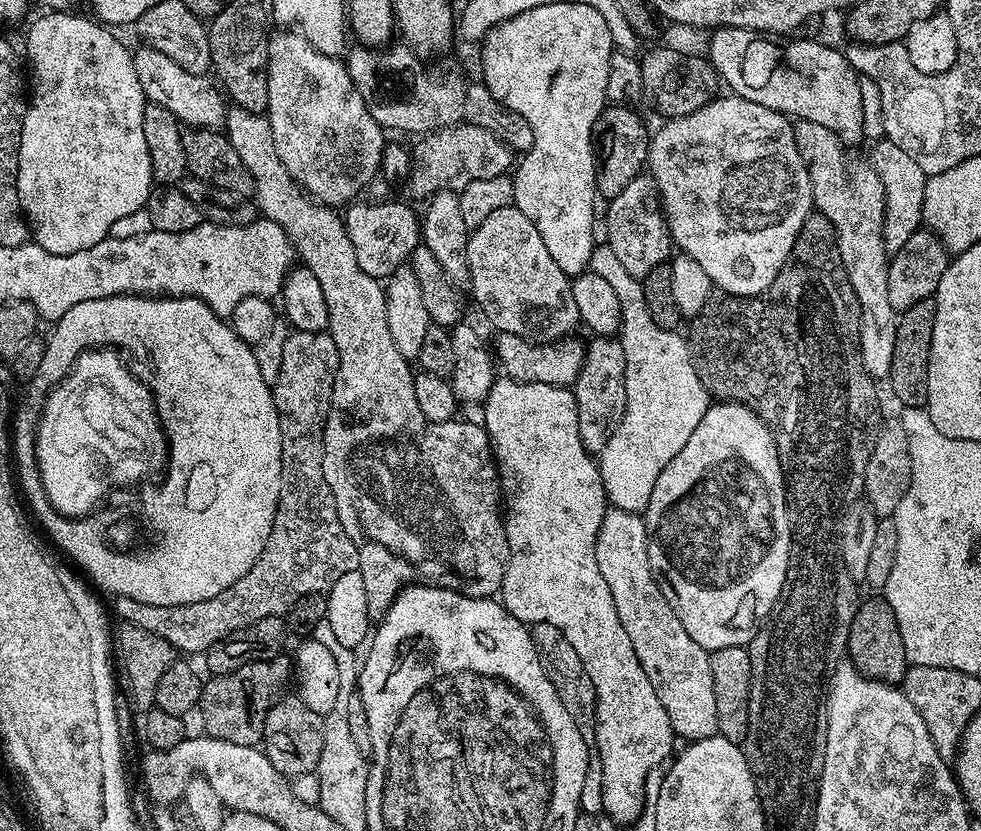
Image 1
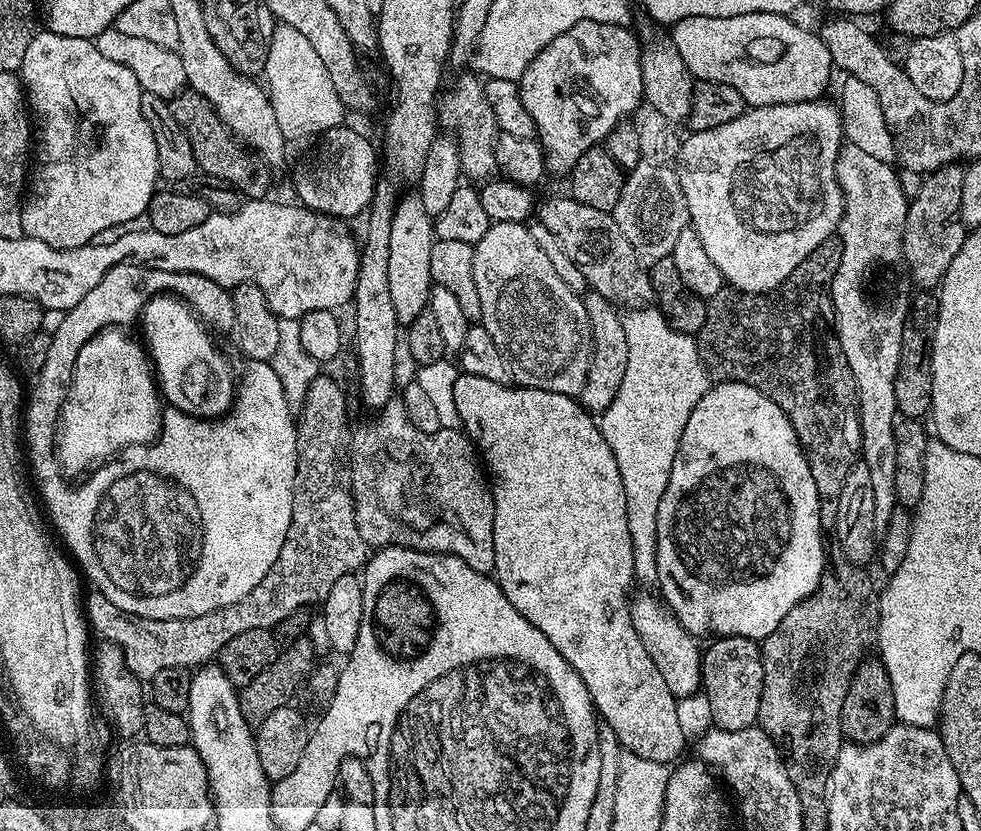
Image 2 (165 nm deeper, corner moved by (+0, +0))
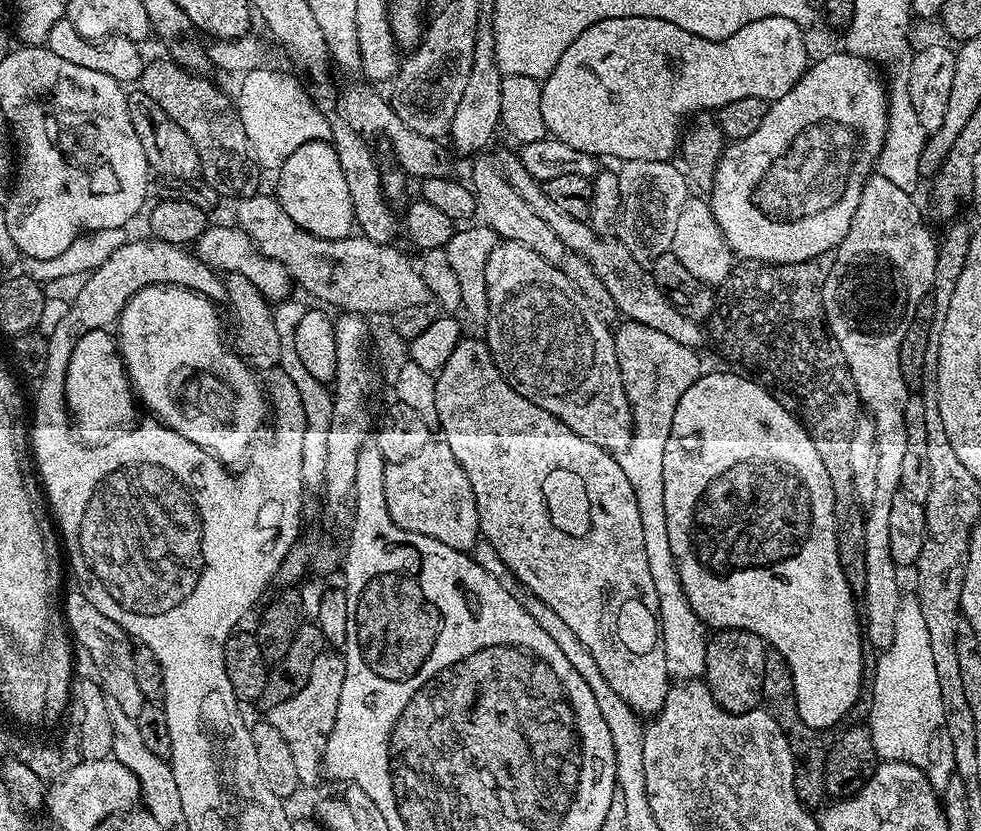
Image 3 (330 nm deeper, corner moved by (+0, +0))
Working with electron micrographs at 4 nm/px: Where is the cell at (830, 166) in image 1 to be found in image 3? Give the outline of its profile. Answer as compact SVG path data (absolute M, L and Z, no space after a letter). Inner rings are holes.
M873 174L867 181L866 179L860 185L860 197L858 198L858 210L854 210L854 218L850 222L850 230L846 230L846 238L842 238L842 242L836 247L836 261L834 262L834 270L830 270L830 278L826 278L826 286L824 287L824 318L828 321L828 330L832 333L832 339L835 340L836 345L842 350L842 354L848 363L850 374L854 378L854 386L860 395L860 403L863 411L871 416L874 422L874 430L878 438L878 487L874 489L874 498L871 504L867 505L866 515L864 518L864 545L866 546L866 586L862 593L862 620L866 625L866 632L868 628L867 643L873 644L876 650L883 650L890 646L890 642L894 642L896 635L894 634L894 622L898 622L898 610L900 609L900 602L902 593L900 593L900 576L893 555L890 554L890 539L889 539L889 515L891 502L897 493L900 492L900 479L902 478L902 462L906 459L906 402L910 395L910 389L906 386L906 382L902 378L902 370L900 369L900 347L902 346L902 338L906 334L906 326L910 326L910 322L914 318L914 310L918 310L918 302L922 302L924 296L929 295L932 291L932 283L934 282L934 262L936 261L936 250L938 247L937 237L932 237L931 232L927 226L920 221L920 212L916 209L913 193L902 190L901 187L894 186L889 178L879 174Z

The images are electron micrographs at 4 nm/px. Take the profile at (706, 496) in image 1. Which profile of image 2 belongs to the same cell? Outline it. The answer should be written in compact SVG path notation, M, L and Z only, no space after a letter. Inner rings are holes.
M733 380L713 383L708 393L698 402L698 406L694 406L694 414L690 414L686 430L682 430L682 442L670 470L670 482L666 482L666 494L662 494L662 503L658 506L656 584L659 595L668 605L668 611L673 612L676 621L697 638L708 635L716 638L749 636L751 640L763 641L764 637L776 629L778 622L782 622L782 618L786 618L786 614L790 614L790 610L798 606L798 602L805 600L820 587L820 578L826 571L826 548L824 552L824 540L820 537L820 501L818 486L814 486L814 474L810 474L806 454L794 434L790 418L786 418L783 410L770 397L749 384L739 384Z

